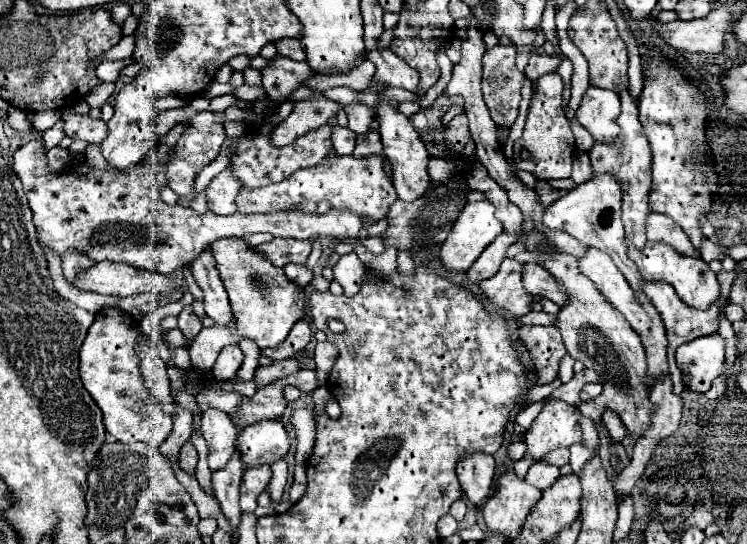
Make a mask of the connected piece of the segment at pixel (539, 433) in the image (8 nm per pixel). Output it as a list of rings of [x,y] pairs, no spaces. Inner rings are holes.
[[[554,400],[554,404],[546,402],[536,422],[524,434],[524,442],[528,446],[528,454],[532,458],[544,458],[548,452],[572,446],[580,442],[582,432],[578,428],[580,410],[568,402]]]

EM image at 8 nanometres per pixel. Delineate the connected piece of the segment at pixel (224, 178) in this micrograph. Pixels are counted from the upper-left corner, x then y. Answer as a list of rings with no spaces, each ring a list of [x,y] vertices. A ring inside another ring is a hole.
[[[230,170],[220,172],[206,188],[206,200],[208,200],[208,210],[214,214],[234,214],[234,200],[238,196],[240,184],[238,180],[230,174]]]

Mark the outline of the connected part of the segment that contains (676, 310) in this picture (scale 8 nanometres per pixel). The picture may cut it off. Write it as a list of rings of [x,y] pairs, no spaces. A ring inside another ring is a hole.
[[[646,282],[644,284],[644,294],[652,300],[654,308],[660,312],[662,320],[664,320],[664,326],[666,326],[666,332],[668,332],[668,363],[670,369],[670,376],[672,378],[673,390],[675,394],[680,395],[684,390],[682,383],[682,374],[676,366],[676,358],[674,358],[674,352],[680,344],[684,342],[692,342],[700,336],[706,336],[706,334],[714,334],[718,330],[718,312],[720,312],[720,304],[722,302],[716,302],[712,304],[708,310],[696,310],[696,308],[690,308],[688,304],[684,304],[678,294],[674,292],[674,288],[666,282]]]

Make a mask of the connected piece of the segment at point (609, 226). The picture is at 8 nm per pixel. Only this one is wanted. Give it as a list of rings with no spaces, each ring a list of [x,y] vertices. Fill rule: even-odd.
[[[602,174],[602,176],[594,176],[592,180],[576,186],[564,198],[552,202],[544,212],[544,226],[564,230],[564,232],[572,234],[574,238],[578,238],[582,244],[610,254],[610,258],[614,260],[618,270],[624,274],[624,278],[628,280],[632,290],[642,292],[642,282],[646,282],[646,280],[638,272],[636,264],[632,264],[632,260],[626,256],[624,228],[622,228],[620,214],[622,214],[620,180],[616,174]]]

